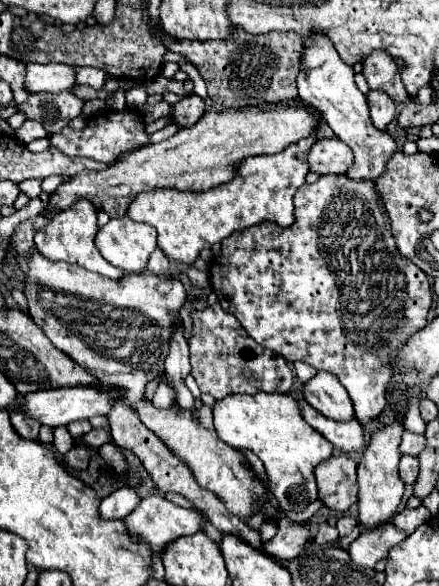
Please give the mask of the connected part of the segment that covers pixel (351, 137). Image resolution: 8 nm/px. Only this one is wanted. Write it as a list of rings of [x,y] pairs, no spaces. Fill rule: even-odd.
[[[310,34],[302,42],[304,42],[304,50],[300,56],[302,68],[296,78],[300,100],[314,106],[328,122],[328,126],[334,130],[334,134],[352,148],[354,166],[346,172],[346,176],[352,178],[354,182],[376,180],[384,172],[386,162],[398,150],[396,142],[392,140],[390,134],[380,132],[372,126],[366,96],[354,84],[354,70],[352,66],[340,60],[336,50],[332,48],[332,42],[328,42],[324,34]]]

